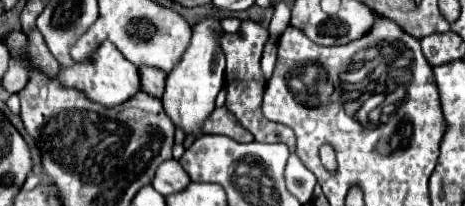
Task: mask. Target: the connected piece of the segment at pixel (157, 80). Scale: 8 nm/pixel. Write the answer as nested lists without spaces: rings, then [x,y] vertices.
[[[139,67],[139,73],[141,73],[141,89],[151,97],[161,99],[167,75],[163,71],[157,71],[155,67]]]

